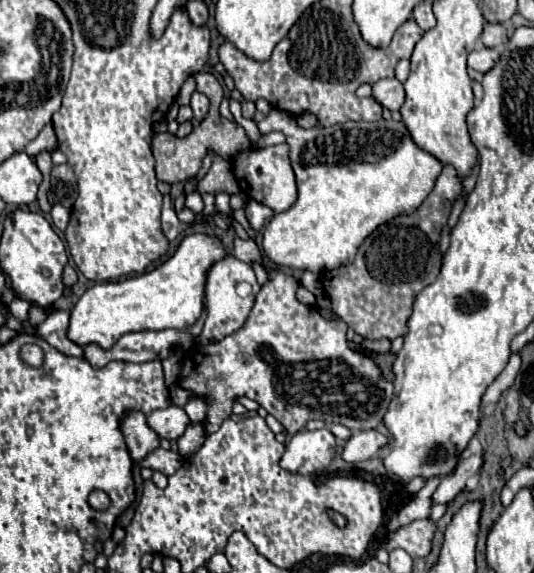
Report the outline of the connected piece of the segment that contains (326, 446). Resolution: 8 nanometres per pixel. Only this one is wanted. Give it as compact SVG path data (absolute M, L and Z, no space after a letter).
M328 428L322 430L300 430L286 444L286 452L280 460L280 466L298 472L314 474L324 470L336 452L336 438Z

